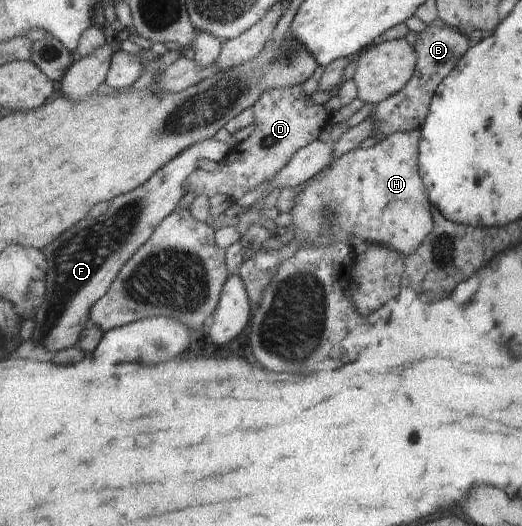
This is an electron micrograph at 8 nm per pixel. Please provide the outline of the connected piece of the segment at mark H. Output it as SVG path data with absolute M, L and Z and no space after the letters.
M420 130L412 132L395 132L392 133L392 135L382 137L375 145L367 146L364 149L361 147L355 148L344 155L336 157L323 172L314 175L307 183L299 185L301 191L297 193L297 203L295 203L295 207L291 209L292 223L281 236L295 237L295 239L299 241L299 247L301 247L301 245L305 245L305 247L309 247L309 245L313 245L313 247L329 247L329 245L335 245L335 243L349 242L350 237L359 237L359 239L363 239L363 241L367 241L367 243L377 243L377 245L387 247L387 249L393 249L393 251L402 254L403 257L415 253L417 247L425 241L425 237L433 231L433 219L431 218L431 211L429 209L431 199L427 199L428 189L424 185L420 173L417 173L417 171L420 171L420 139Z

